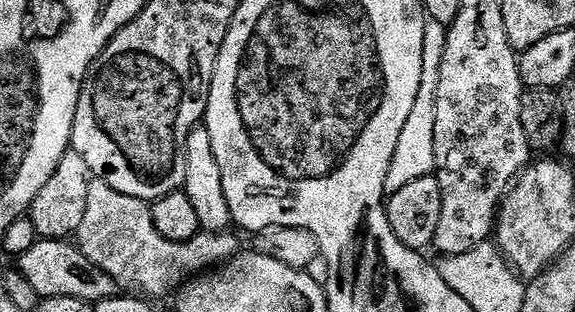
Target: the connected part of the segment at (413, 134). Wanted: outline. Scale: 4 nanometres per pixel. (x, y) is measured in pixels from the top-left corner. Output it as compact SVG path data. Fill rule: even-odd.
M428 21L424 25L424 53L420 65L420 93L416 93L416 102L412 105L412 114L400 133L400 142L396 144L396 153L392 153L392 165L388 169L388 180L410 183L431 174L434 165L434 130L436 129L436 89L440 85L440 61L444 61L446 33L448 28L439 23Z

